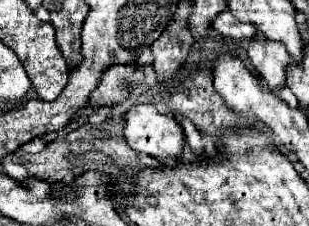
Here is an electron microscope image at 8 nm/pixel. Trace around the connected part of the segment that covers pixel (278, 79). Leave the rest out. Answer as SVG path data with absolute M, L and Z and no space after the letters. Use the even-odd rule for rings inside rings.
M257 33L255 39L249 41L247 55L253 63L253 69L259 73L259 77L267 83L271 91L285 85L285 71L287 65L293 61L291 55L285 51L285 45L269 41L261 33Z

